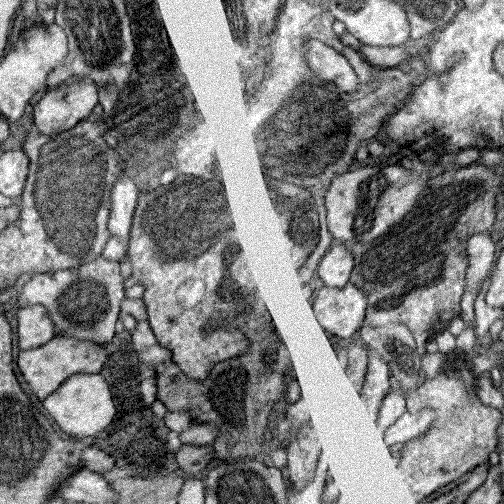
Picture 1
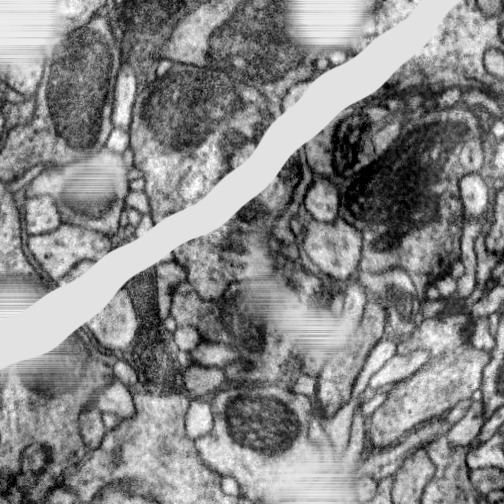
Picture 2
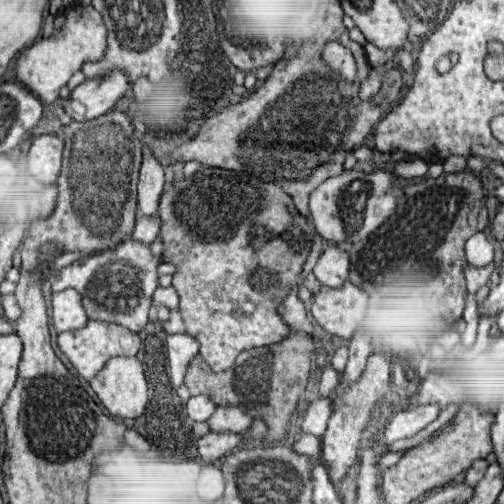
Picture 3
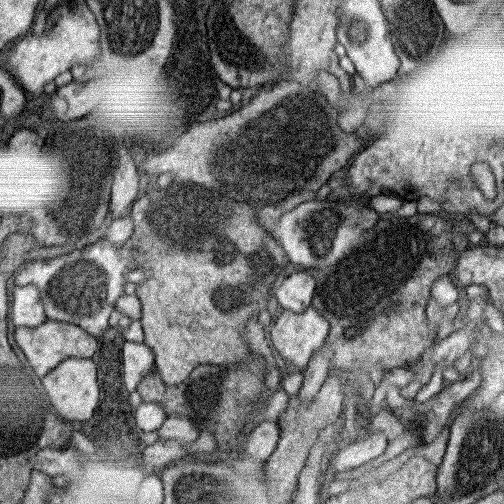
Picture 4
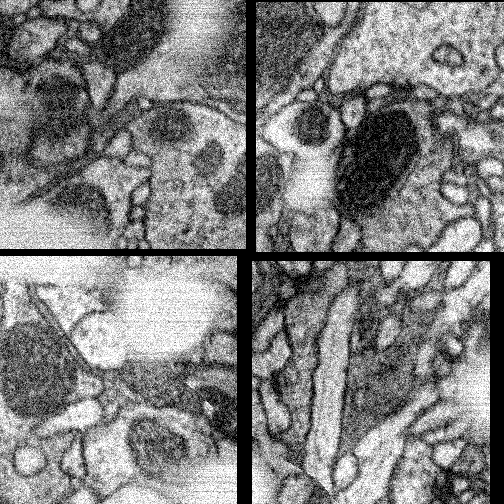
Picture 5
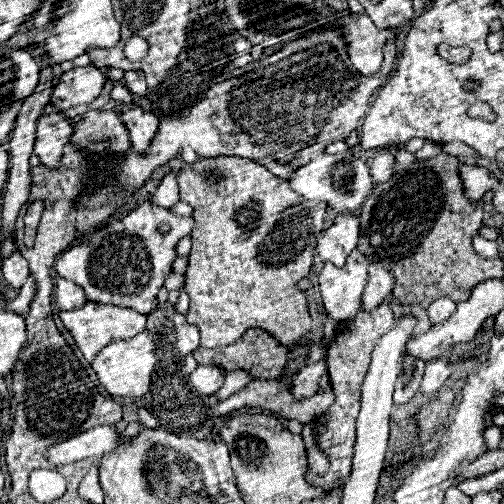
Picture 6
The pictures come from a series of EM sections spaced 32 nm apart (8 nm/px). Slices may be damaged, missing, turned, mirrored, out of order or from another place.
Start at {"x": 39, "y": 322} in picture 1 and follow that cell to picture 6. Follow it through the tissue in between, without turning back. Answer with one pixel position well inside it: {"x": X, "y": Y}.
{"x": 70, "y": 297}

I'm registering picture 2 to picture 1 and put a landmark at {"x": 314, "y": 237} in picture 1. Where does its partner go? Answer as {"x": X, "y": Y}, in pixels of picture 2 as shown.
{"x": 296, "y": 172}

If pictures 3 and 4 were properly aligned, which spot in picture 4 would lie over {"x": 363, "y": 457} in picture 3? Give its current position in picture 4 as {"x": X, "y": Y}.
{"x": 305, "y": 485}

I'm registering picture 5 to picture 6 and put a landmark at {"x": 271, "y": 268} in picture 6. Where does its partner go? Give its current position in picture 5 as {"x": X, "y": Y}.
{"x": 230, "y": 214}

